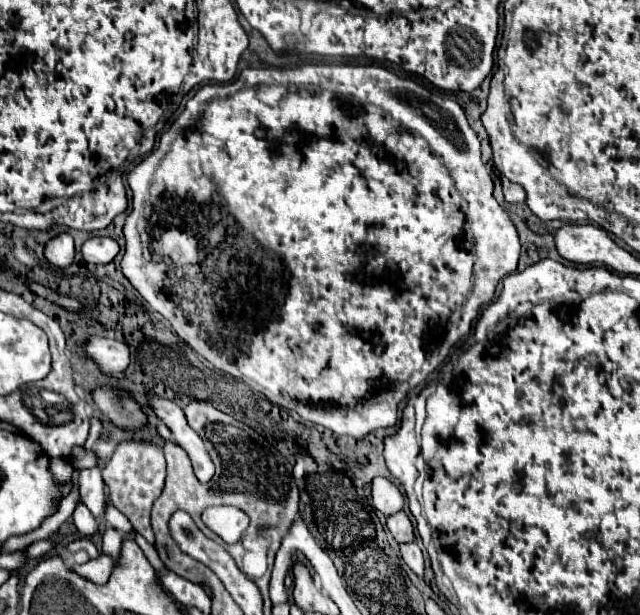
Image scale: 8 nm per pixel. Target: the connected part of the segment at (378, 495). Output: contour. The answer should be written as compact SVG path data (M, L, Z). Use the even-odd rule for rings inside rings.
M374 478L372 482L372 506L384 516L392 516L402 510L404 498L400 490L386 478Z

